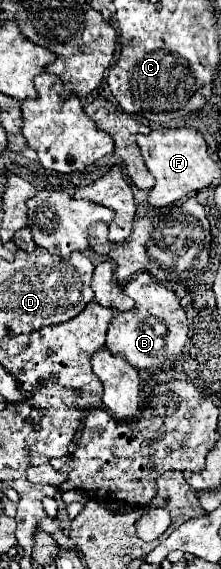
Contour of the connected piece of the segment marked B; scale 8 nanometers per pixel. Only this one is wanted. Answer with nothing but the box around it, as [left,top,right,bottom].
[106,273,188,369]

